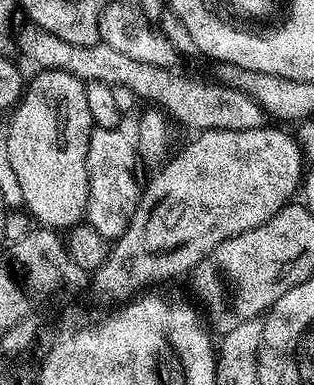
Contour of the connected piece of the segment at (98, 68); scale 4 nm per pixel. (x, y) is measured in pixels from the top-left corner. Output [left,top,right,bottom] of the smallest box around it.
[16,22,267,132]

